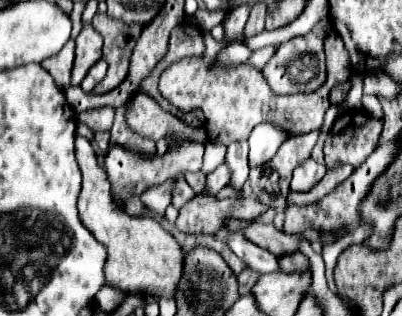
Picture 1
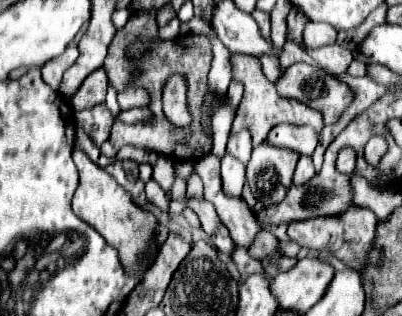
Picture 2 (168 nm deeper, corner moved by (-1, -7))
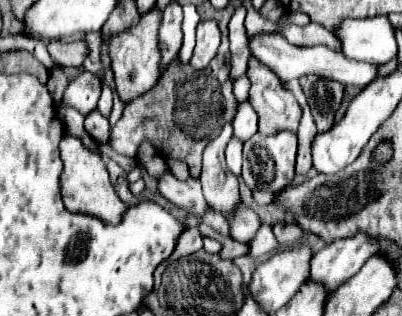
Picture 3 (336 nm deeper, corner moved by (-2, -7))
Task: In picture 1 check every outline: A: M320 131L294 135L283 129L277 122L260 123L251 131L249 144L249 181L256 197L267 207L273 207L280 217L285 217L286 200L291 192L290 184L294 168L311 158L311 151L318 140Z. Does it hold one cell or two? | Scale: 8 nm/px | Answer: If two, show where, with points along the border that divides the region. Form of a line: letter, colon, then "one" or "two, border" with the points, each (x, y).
A: two, border (291, 136), (268, 160), (251, 168)

